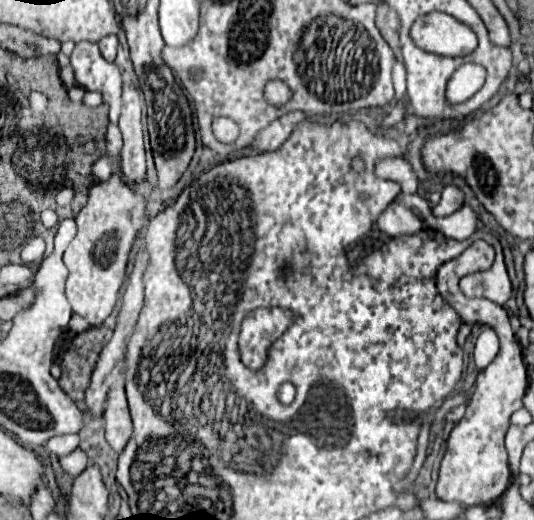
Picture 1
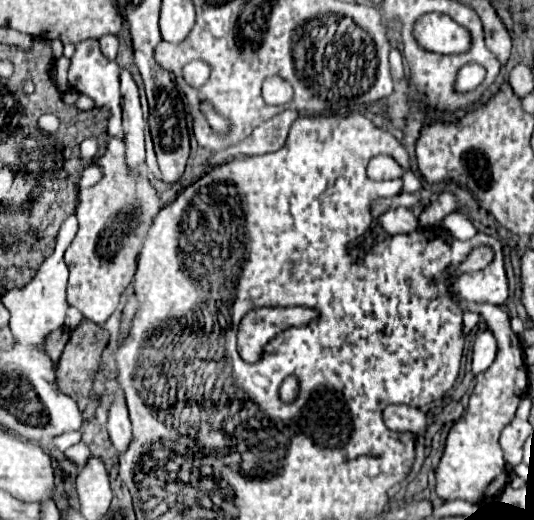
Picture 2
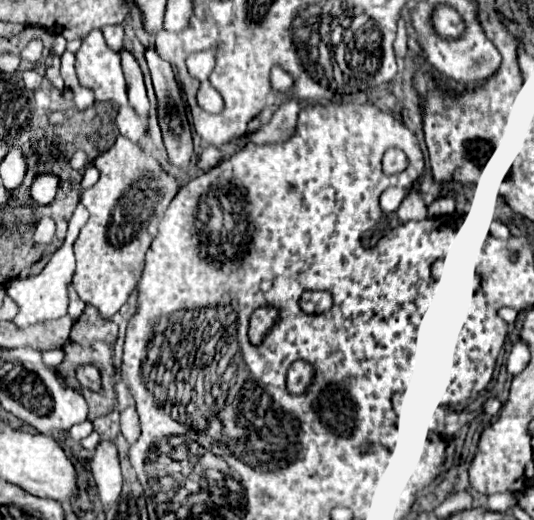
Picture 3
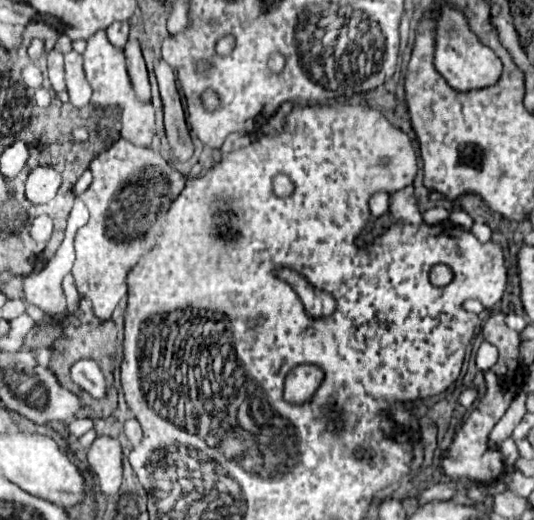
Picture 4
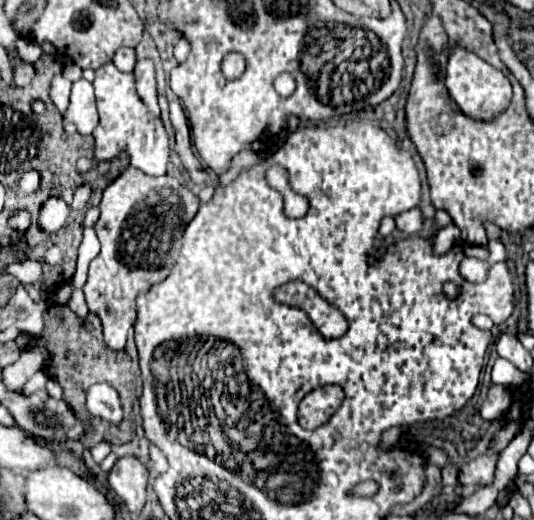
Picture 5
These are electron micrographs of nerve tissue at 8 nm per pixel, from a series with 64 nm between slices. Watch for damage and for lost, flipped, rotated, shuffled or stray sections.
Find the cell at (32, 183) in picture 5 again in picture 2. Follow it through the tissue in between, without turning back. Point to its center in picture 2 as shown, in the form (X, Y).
(4, 179)

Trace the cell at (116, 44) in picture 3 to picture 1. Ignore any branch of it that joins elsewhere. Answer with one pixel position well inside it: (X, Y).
(109, 45)

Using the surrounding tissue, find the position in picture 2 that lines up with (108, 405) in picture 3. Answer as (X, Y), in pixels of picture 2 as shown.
(99, 412)

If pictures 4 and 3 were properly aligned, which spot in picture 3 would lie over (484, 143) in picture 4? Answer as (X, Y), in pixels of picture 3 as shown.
(486, 137)

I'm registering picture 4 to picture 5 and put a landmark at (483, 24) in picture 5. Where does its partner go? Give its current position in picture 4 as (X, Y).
(478, 7)

